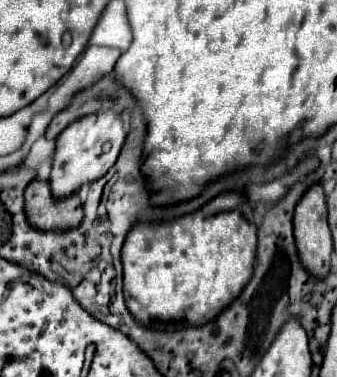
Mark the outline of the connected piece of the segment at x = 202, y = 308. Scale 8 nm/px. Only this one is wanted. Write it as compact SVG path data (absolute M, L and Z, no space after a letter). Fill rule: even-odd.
M242 199L242 203L232 209L232 211L222 211L216 213L212 217L206 217L202 211L196 211L192 215L180 217L176 221L170 223L138 223L132 227L132 231L128 233L126 241L124 241L124 253L122 253L122 265L124 265L124 299L126 299L126 307L132 313L132 317L144 325L144 327L158 327L162 323L186 323L186 325L194 325L200 327L212 319L216 319L216 315L220 315L220 311L232 303L232 299L236 299L236 295L240 295L240 291L244 289L244 283L248 283L248 279L252 277L254 271L254 257L256 257L256 225L254 225L254 217L252 217L252 207L248 207L248 201Z

